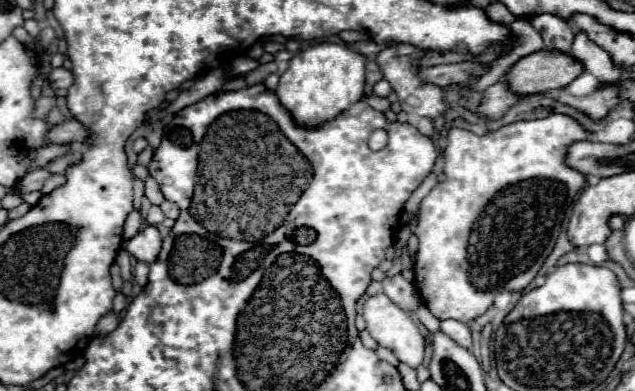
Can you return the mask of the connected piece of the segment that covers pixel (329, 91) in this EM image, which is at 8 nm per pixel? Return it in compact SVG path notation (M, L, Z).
M319 43L289 61L287 71L275 89L281 105L291 111L293 119L303 127L317 127L327 119L347 111L361 99L365 89L365 55L349 49L345 43Z

